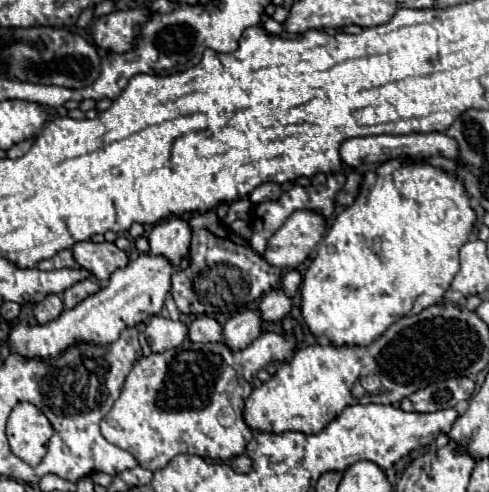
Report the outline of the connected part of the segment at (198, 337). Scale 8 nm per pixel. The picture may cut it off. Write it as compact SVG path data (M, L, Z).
M200 317L194 319L188 327L190 341L194 343L210 343L210 341L222 341L222 325L212 317Z

